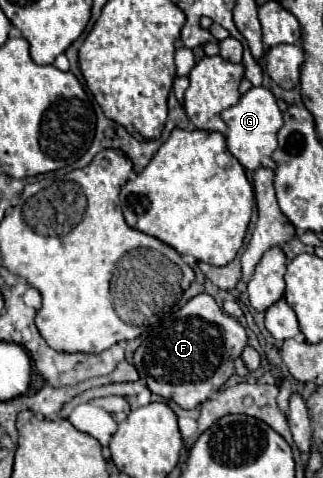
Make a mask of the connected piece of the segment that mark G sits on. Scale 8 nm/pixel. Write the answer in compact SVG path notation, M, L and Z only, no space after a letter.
M259 86L251 88L247 94L241 96L241 100L223 110L221 118L229 126L227 130L227 150L241 162L245 170L259 170L259 168L273 168L275 170L275 160L271 154L277 150L277 132L283 126L283 114L275 102L275 96L271 90Z

